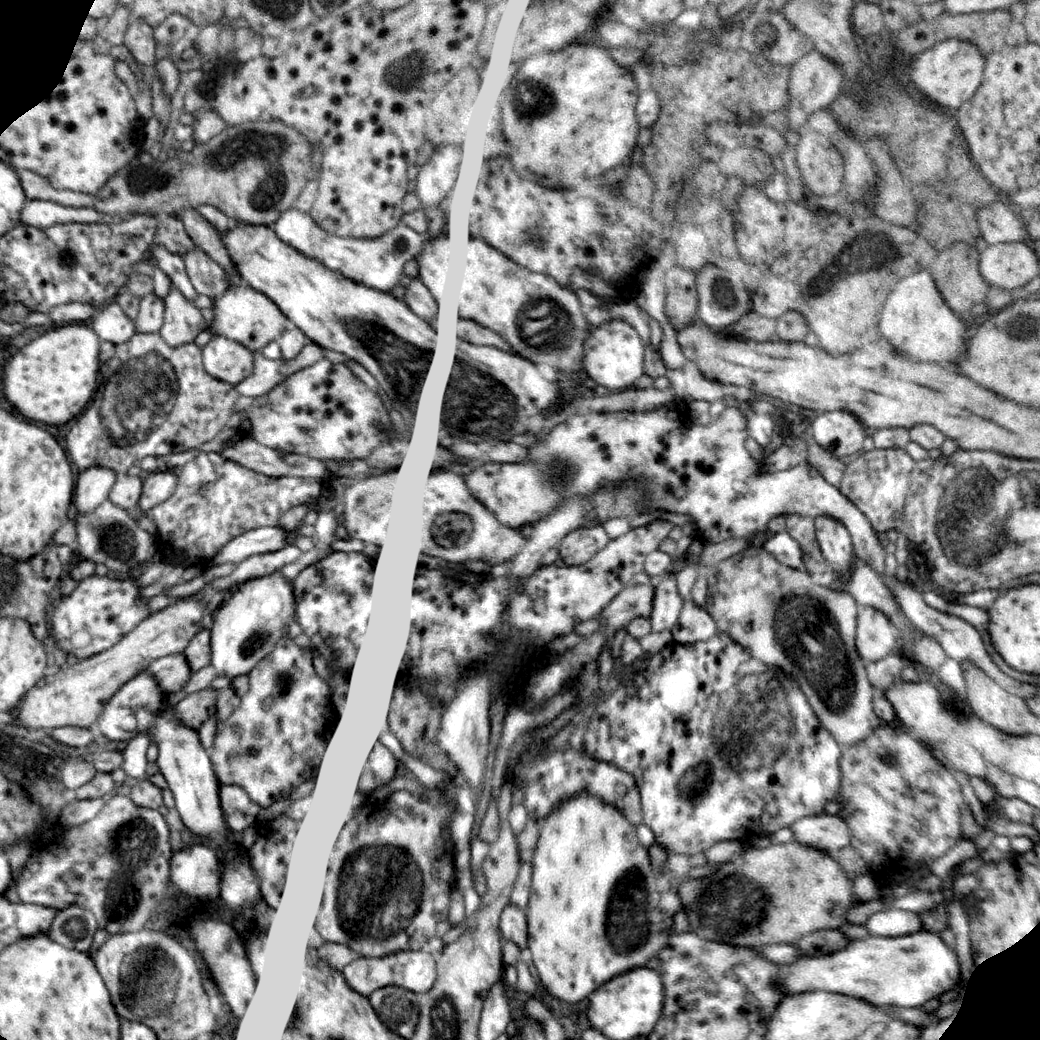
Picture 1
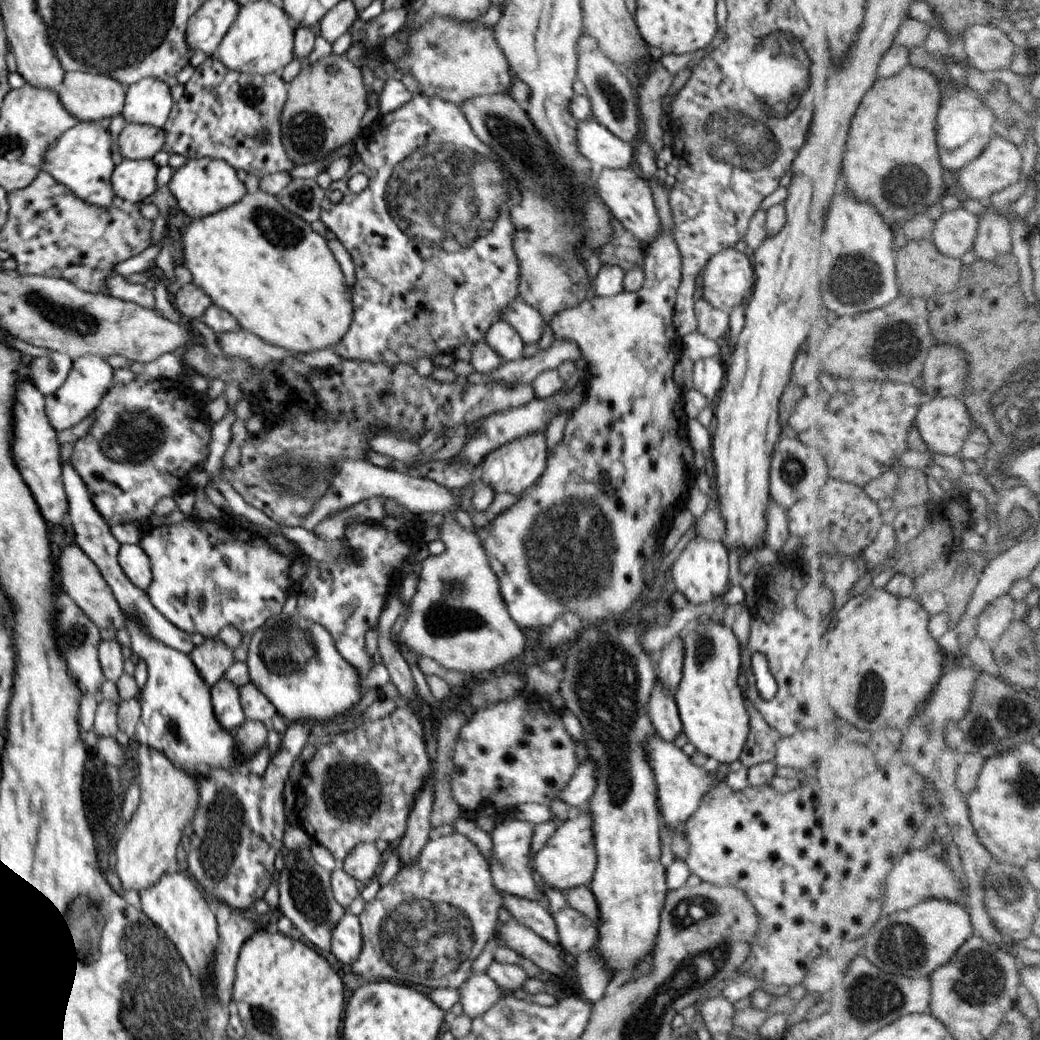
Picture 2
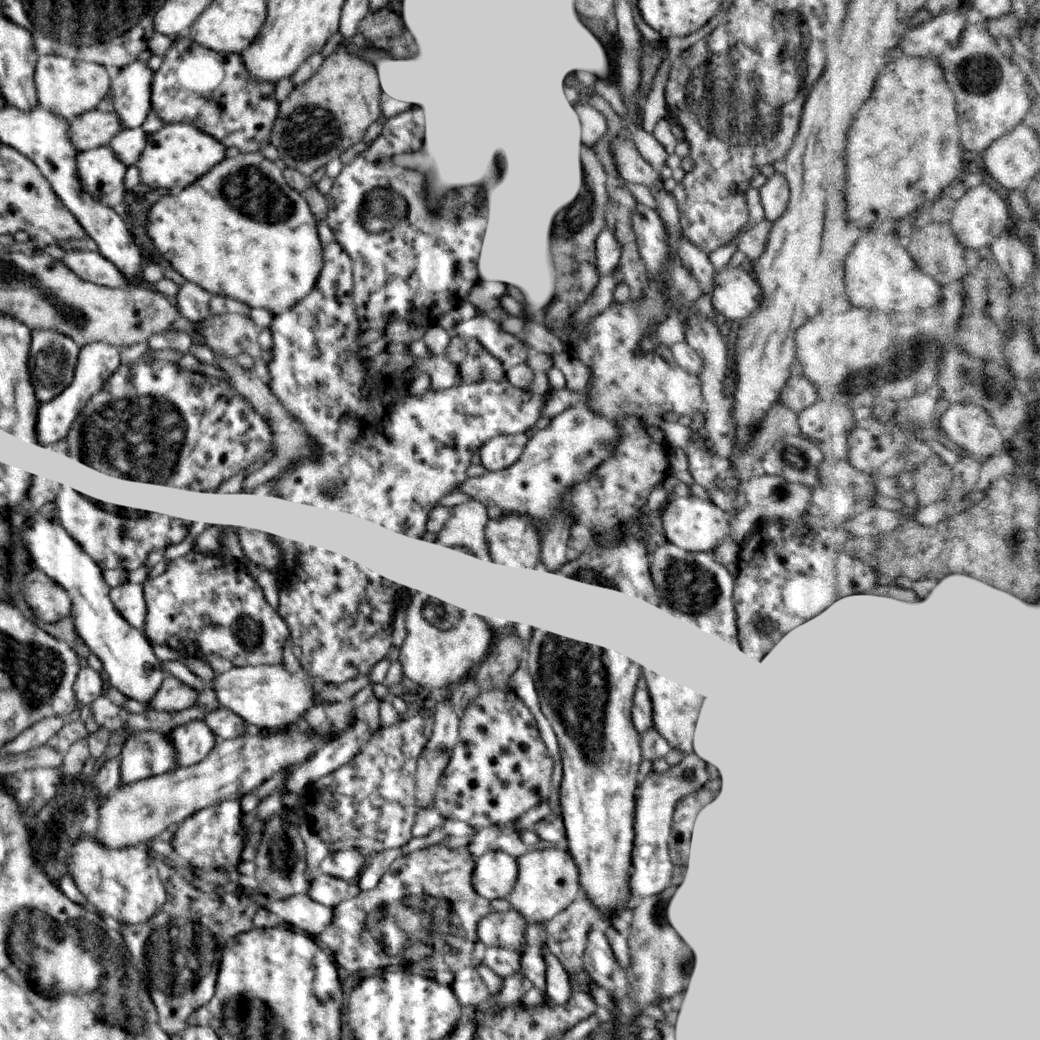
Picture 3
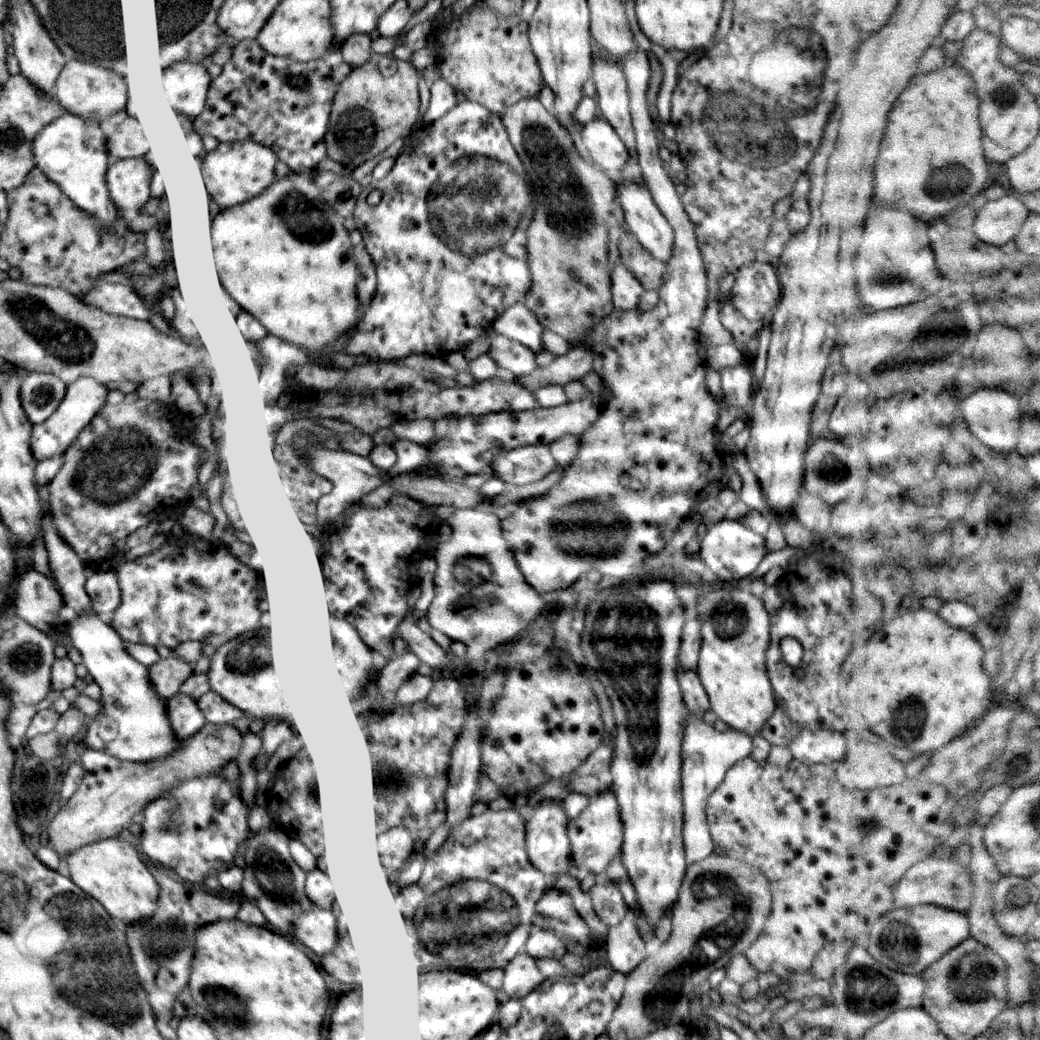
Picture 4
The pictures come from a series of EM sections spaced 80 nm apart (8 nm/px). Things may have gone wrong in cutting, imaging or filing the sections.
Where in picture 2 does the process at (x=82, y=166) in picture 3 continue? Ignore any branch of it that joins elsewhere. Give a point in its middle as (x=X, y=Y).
(x=135, y=181)

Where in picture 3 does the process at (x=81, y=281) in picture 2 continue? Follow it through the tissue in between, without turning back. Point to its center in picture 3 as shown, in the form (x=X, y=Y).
(x=20, y=200)

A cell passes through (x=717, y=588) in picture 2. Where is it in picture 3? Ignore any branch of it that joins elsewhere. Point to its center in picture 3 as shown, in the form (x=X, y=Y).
(x=695, y=524)

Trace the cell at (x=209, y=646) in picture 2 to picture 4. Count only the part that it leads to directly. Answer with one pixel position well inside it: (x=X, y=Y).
(x=168, y=675)

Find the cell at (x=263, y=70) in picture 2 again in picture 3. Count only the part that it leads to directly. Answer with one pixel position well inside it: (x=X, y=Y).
(x=232, y=21)

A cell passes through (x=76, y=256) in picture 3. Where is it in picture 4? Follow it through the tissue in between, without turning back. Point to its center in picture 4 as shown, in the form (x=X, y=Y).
(x=118, y=299)

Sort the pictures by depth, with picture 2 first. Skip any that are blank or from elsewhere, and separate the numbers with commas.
2, 4, 1, 3

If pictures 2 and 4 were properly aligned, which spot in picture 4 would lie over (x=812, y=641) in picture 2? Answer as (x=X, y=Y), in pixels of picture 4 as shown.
(x=853, y=648)

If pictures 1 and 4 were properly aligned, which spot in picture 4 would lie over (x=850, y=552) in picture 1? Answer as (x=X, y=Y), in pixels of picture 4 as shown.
(x=654, y=212)

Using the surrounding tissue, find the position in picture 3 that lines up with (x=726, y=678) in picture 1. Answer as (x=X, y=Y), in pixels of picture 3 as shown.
(x=471, y=236)

